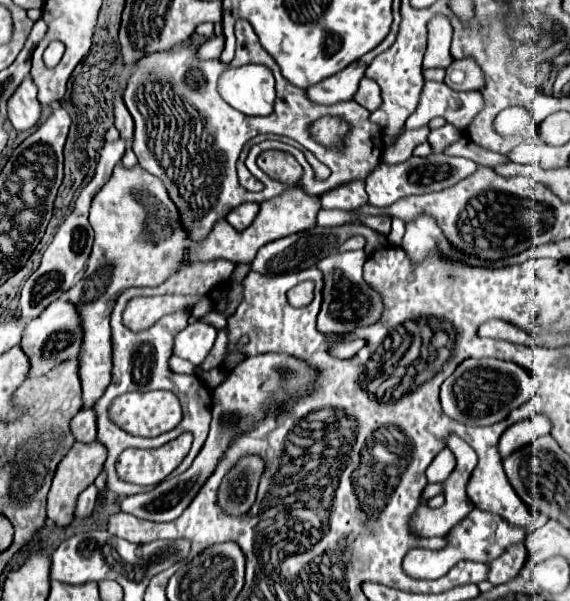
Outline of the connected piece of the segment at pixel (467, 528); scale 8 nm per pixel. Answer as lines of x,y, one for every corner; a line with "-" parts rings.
473,509
469,513
469,517
465,517
465,521
457,523
451,531
447,534
448,544
441,549
441,551
417,551
411,549
405,555
403,561
403,571
413,577
413,579
439,579
443,577
455,563
459,561
481,561
481,563
489,563
491,559
499,557
507,545
525,541
525,531
507,525
499,515
481,511
481,509

